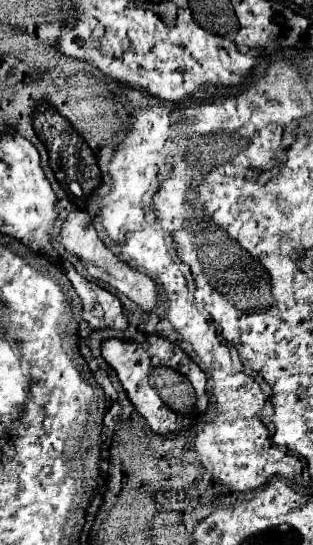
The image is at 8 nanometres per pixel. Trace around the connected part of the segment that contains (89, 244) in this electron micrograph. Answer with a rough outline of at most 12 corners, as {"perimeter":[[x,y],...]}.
{"perimeter":[[86,211],[62,221],[62,245],[86,271],[144,311],[158,303],[154,281],[120,261]]}

